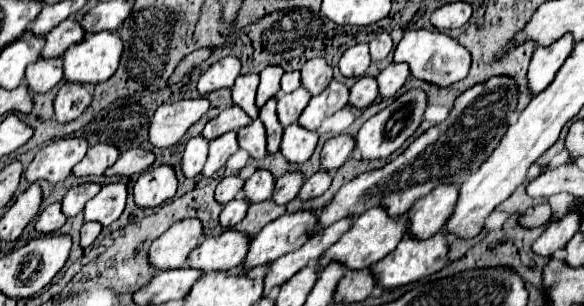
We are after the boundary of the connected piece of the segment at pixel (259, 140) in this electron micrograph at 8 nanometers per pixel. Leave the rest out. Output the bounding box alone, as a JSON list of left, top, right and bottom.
[237,118,267,160]

